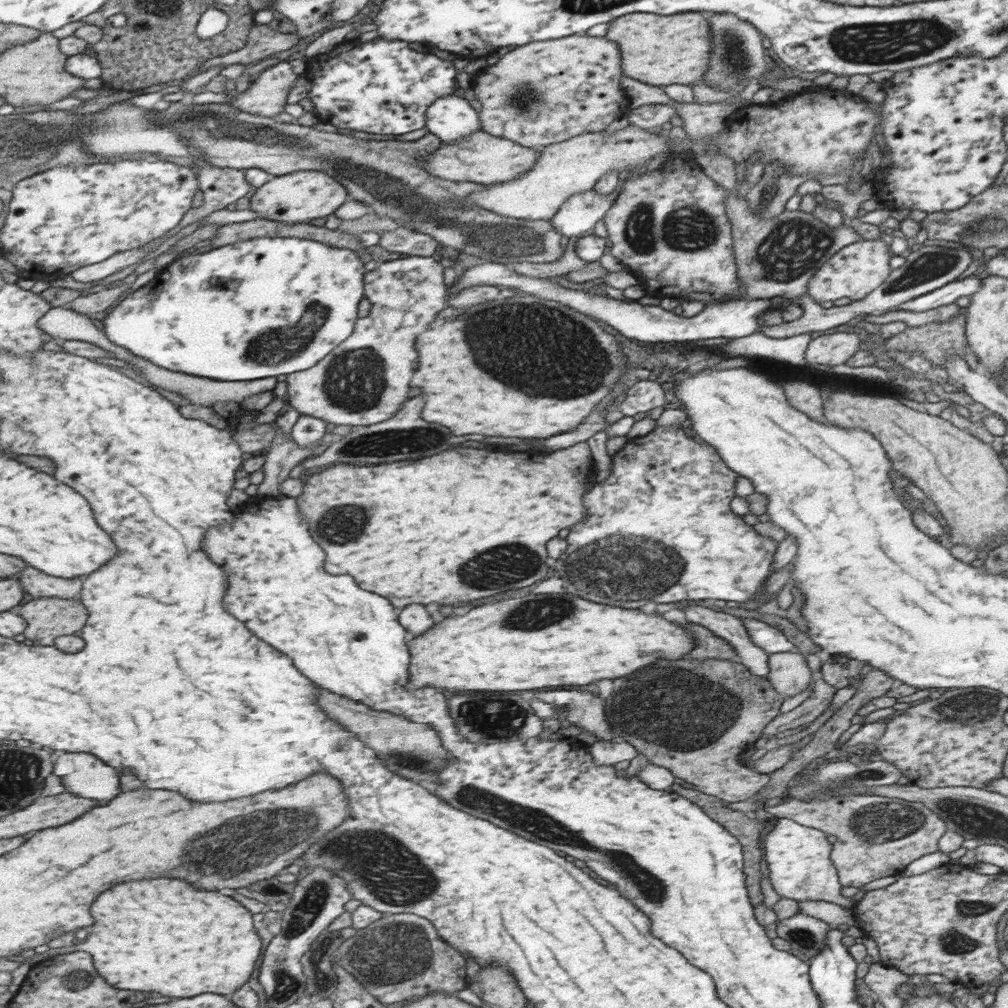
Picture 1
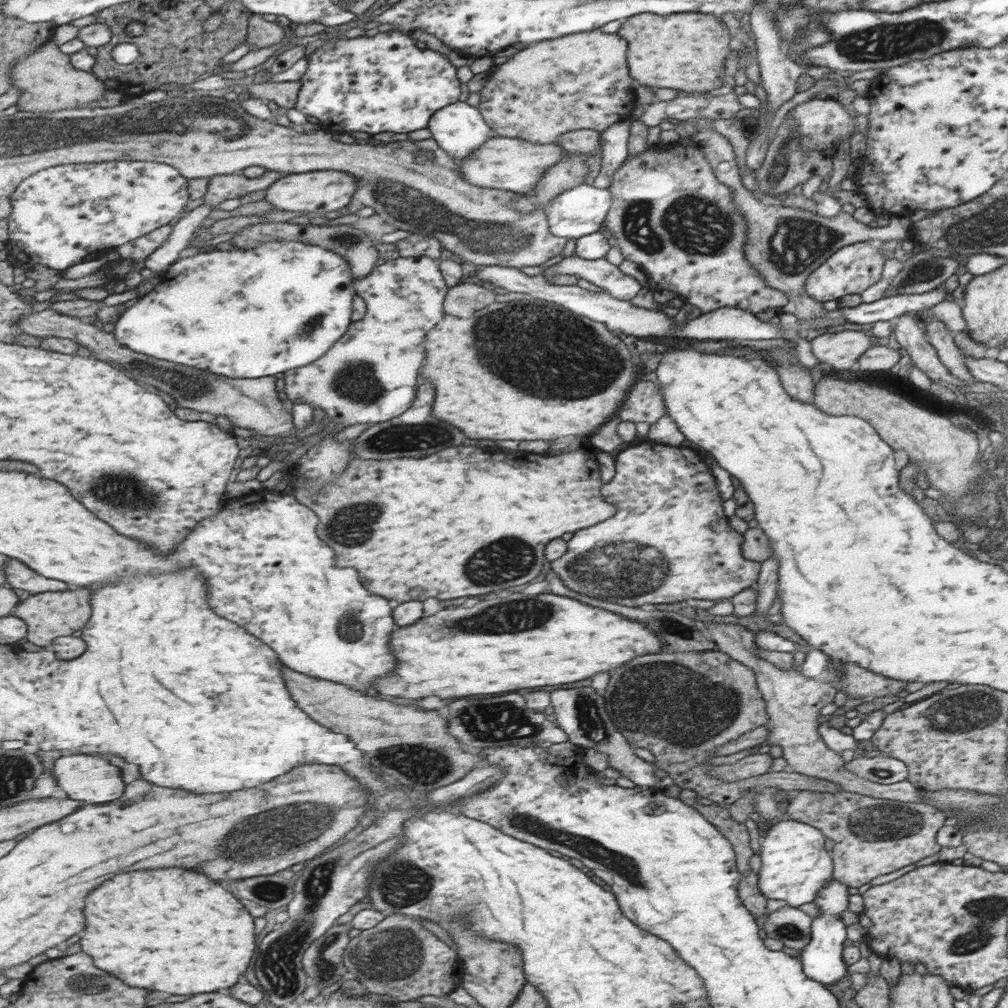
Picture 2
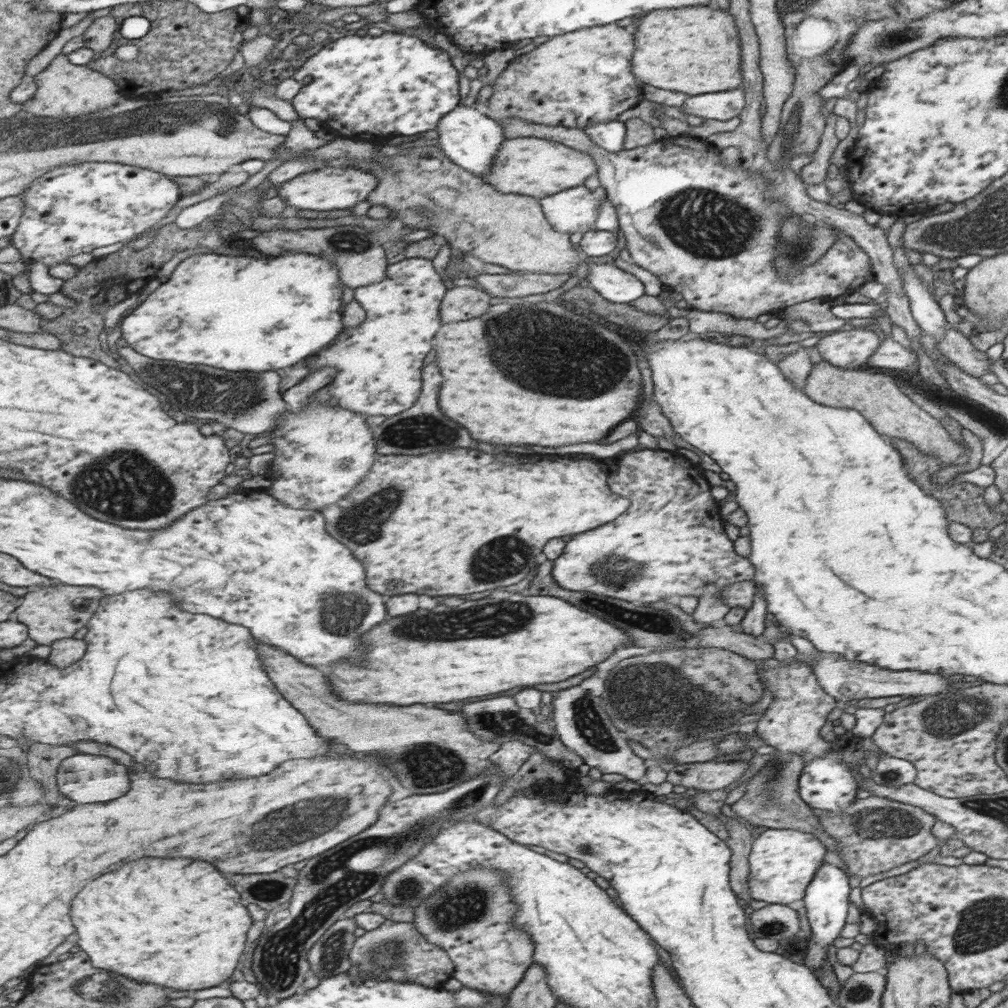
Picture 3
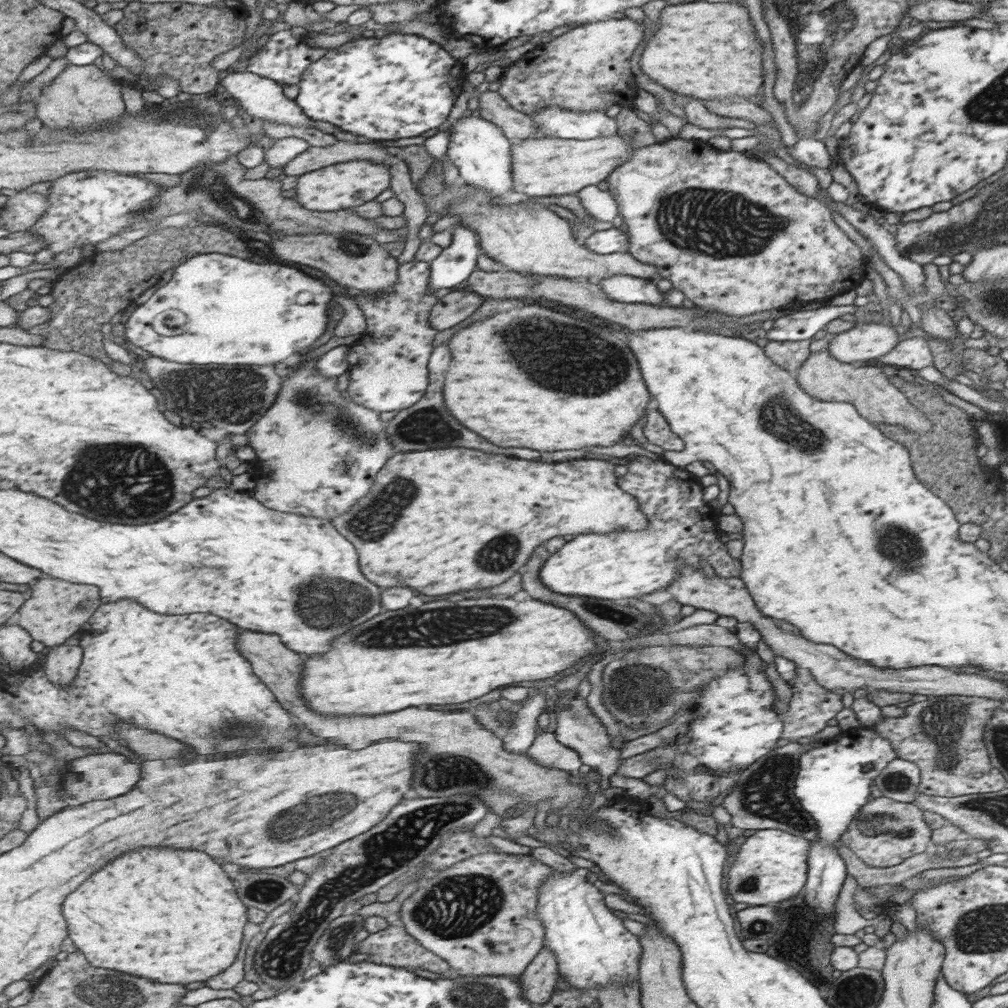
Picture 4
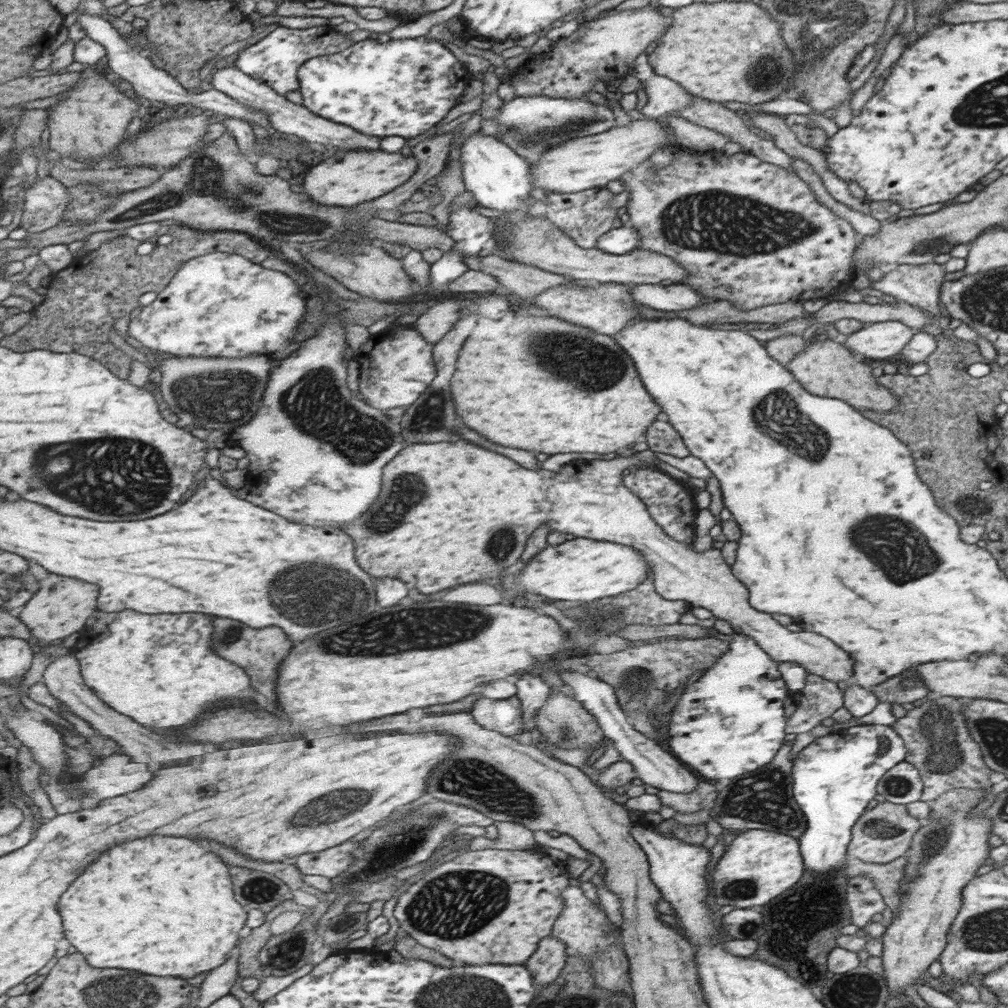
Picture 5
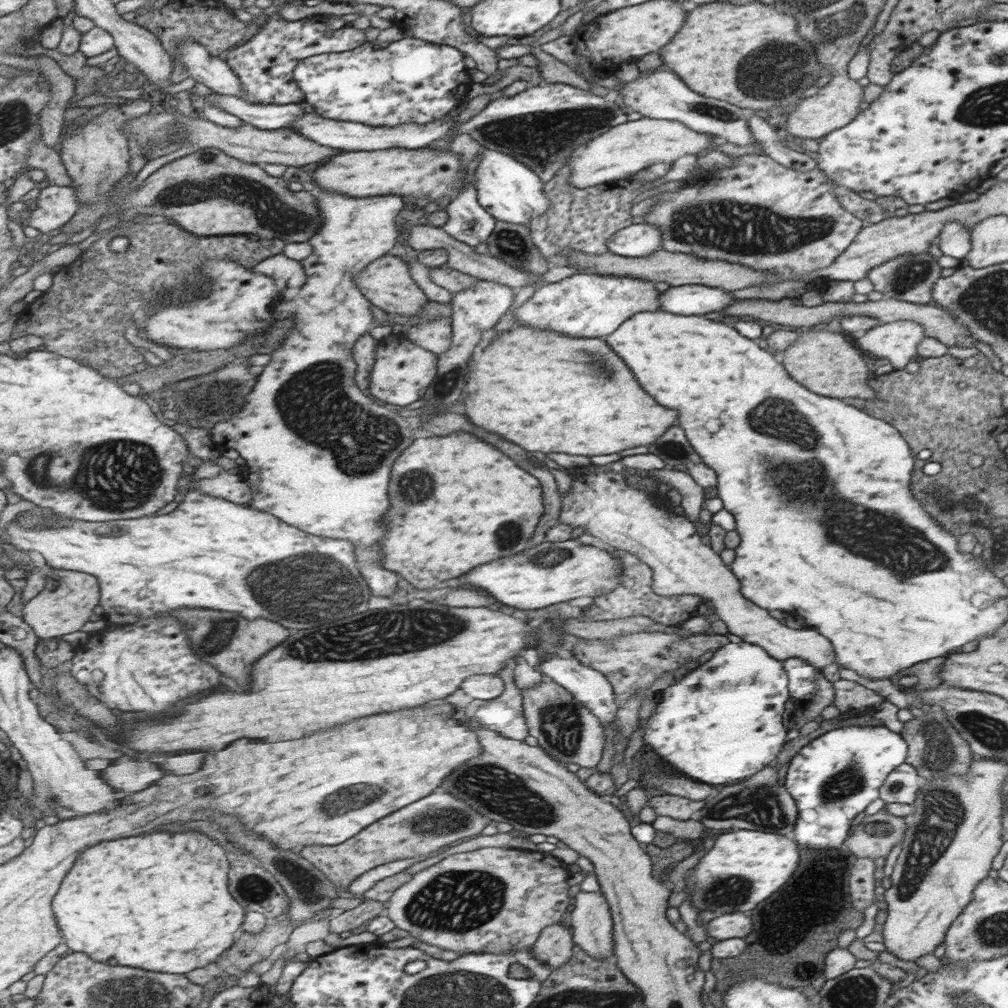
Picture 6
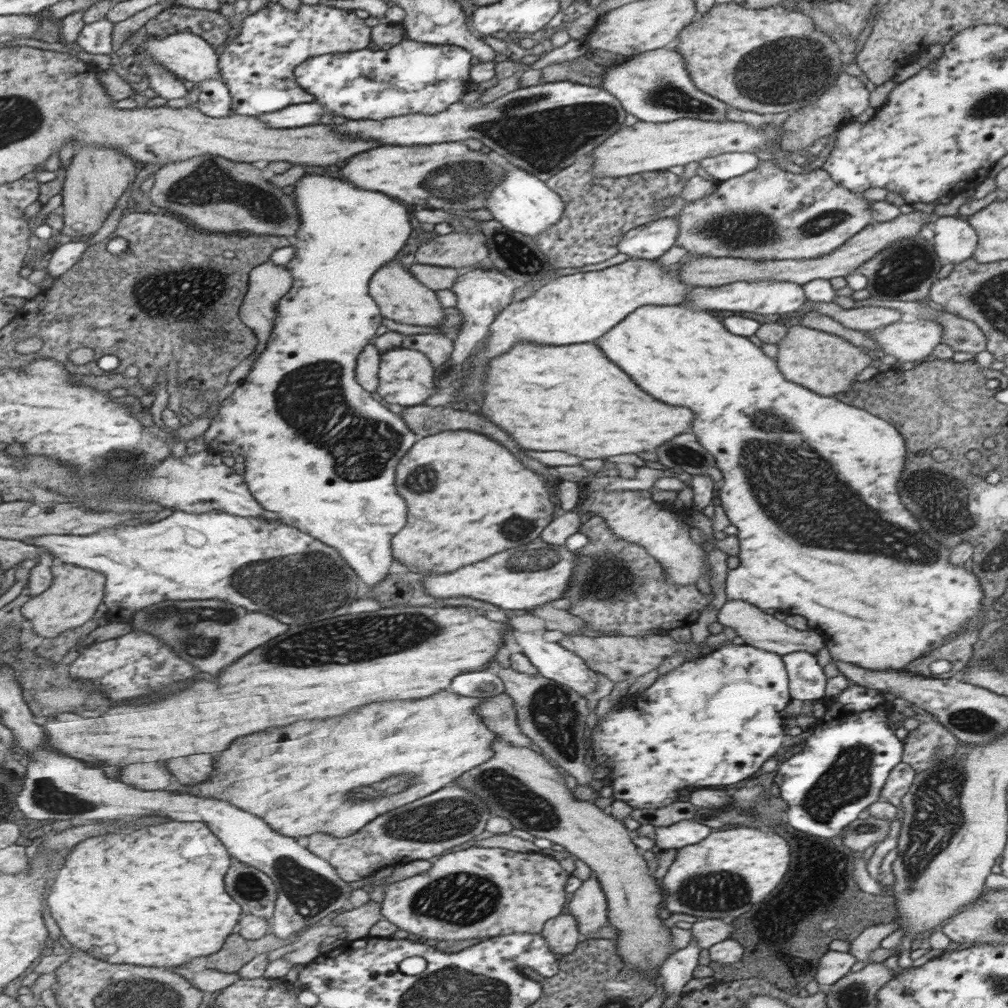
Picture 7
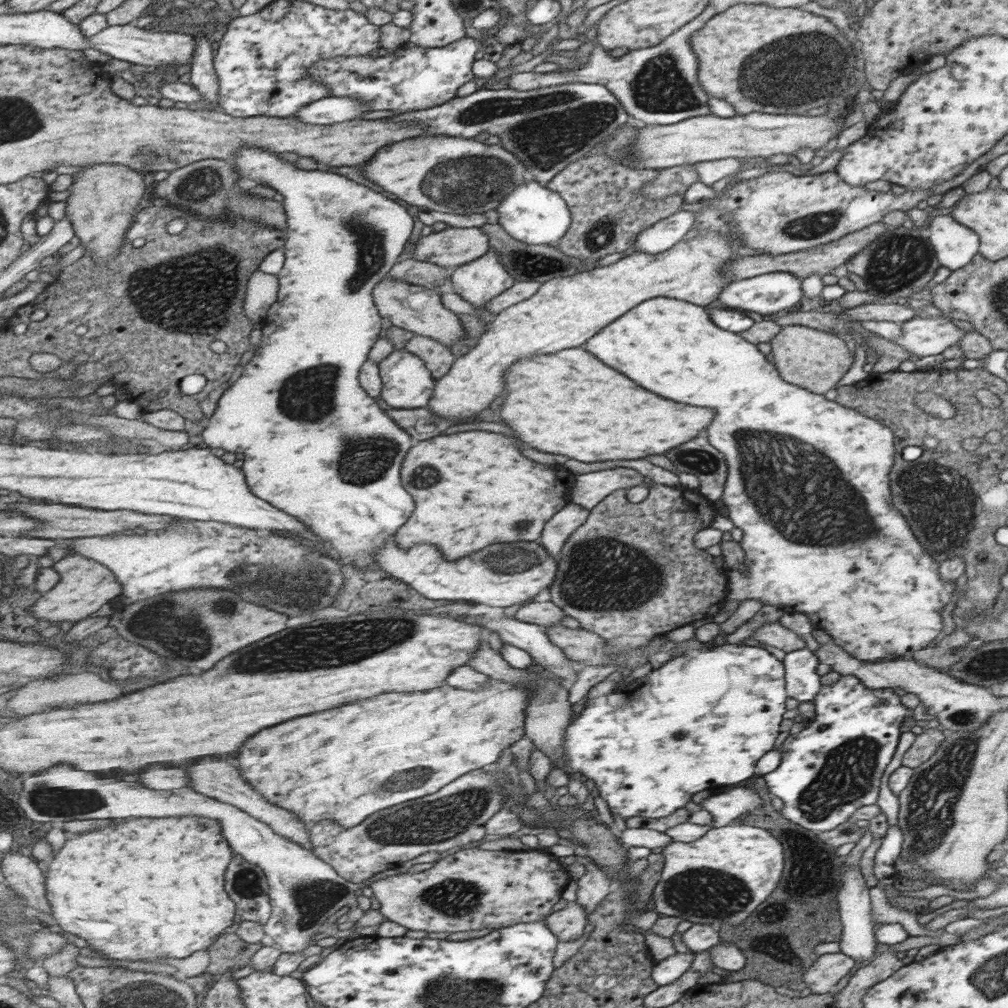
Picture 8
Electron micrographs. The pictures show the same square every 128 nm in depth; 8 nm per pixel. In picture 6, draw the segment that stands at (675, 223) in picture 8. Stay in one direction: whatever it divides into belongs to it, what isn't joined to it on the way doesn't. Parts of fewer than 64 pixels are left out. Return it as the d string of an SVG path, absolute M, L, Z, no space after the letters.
M645 223L626 226L606 239L607 250L610 253L631 258L647 256L661 249L660 244L659 229Z

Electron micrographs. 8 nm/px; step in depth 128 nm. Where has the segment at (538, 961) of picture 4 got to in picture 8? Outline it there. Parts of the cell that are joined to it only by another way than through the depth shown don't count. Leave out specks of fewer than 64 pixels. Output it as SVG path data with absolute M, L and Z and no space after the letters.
M571 904L563 910L557 910L547 916L543 923L560 938L562 942L574 941L583 935L583 928L589 922L584 906Z

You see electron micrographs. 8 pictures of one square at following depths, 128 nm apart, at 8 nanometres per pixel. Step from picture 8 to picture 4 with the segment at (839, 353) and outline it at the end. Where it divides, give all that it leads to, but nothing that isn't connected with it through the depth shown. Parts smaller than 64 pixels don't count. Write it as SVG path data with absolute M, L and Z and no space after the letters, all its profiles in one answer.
M826 349L810 352L805 362L797 370L797 381L801 389L809 397L816 400L841 400L853 404L856 412L865 420L883 425L895 425L903 427L912 434L913 438L921 440L921 437L928 436L931 431L931 422L913 408L905 396L887 380L887 376L881 371L881 366L869 366L867 364L845 364L827 354Z

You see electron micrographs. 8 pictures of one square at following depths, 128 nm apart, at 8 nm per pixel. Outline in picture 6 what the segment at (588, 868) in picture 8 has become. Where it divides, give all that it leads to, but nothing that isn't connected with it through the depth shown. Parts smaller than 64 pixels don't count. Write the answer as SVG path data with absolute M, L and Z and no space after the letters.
M580 890L568 918L576 947L599 959L613 957L612 916L603 895Z

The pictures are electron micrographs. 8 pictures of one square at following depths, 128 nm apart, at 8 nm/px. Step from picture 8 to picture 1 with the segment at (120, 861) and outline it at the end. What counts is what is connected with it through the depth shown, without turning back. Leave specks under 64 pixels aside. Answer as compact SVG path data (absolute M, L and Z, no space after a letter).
M159 878L119 884L97 898L93 904L93 916L97 924L81 944L72 943L68 947L53 948L45 953L37 953L33 958L18 961L34 965L57 955L73 952L93 954L98 974L115 988L137 990L137 992L159 992L171 998L189 998L205 992L221 992L231 996L241 987L248 987L251 974L257 968L257 960L263 952L262 938L253 926L253 914L232 897L223 896L218 891L205 891L183 880Z

